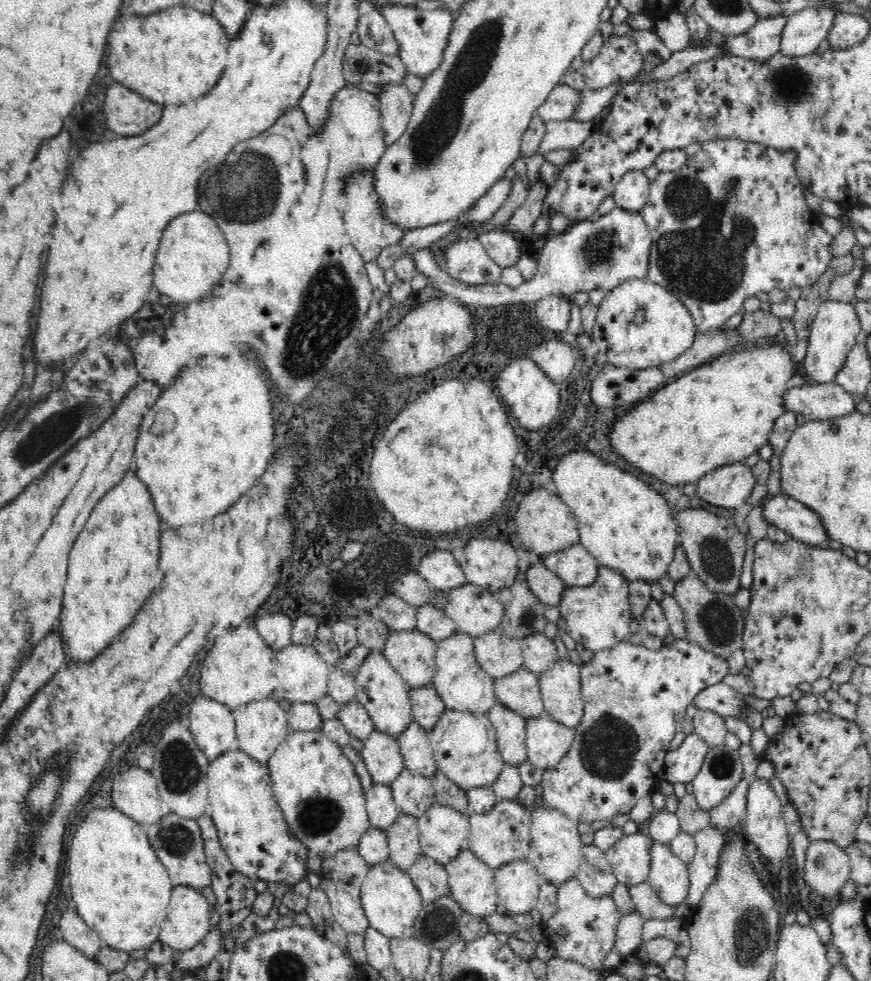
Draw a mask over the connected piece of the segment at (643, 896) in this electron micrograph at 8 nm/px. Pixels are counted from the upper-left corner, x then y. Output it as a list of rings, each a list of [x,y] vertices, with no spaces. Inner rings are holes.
[[[648,882],[627,888],[630,897],[645,920],[668,920],[674,918],[675,908],[662,902]]]

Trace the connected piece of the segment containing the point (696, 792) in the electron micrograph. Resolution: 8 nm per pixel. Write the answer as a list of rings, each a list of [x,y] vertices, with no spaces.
[[[725,743],[709,748],[706,758],[702,763],[700,772],[692,780],[693,795],[698,805],[709,812],[714,806],[718,806],[724,800],[740,780],[742,779],[742,761],[737,750],[732,750]]]

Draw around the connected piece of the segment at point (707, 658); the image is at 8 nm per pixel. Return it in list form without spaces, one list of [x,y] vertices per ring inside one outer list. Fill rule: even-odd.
[[[682,637],[680,640],[674,640],[670,645],[663,645],[659,650],[646,649],[644,645],[630,644],[628,641],[619,643],[610,649],[594,651],[594,656],[585,664],[580,665],[580,692],[582,700],[584,701],[584,714],[575,726],[575,737],[572,742],[570,750],[564,755],[558,764],[546,769],[542,773],[542,798],[545,806],[561,810],[561,812],[572,821],[577,823],[591,824],[594,821],[603,821],[608,823],[611,819],[618,814],[629,815],[635,804],[640,798],[646,797],[650,792],[658,788],[659,781],[662,779],[664,772],[665,754],[668,752],[668,747],[674,734],[681,729],[682,722],[686,716],[686,708],[693,704],[695,696],[712,686],[724,680],[724,676],[728,675],[728,661],[712,652],[704,650],[700,645],[687,640]]]

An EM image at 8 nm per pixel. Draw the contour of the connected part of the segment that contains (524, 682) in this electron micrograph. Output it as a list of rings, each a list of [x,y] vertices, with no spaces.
[[[524,667],[508,676],[495,679],[493,687],[497,702],[522,715],[525,719],[544,715],[545,708],[538,678],[539,675]]]

